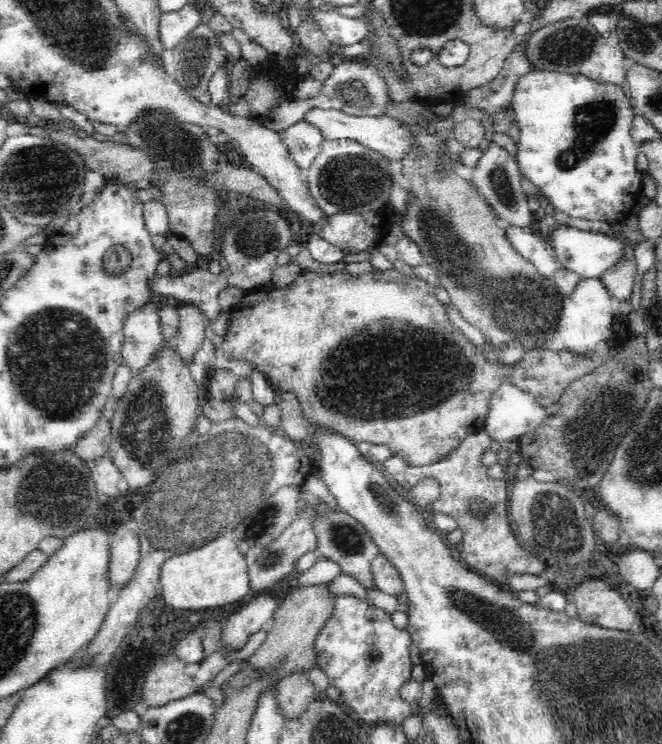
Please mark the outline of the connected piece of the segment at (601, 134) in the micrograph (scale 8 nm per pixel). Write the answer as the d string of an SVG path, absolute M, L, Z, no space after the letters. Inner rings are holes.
M532 69L517 82L511 107L520 129L516 155L520 177L523 175L535 184L554 210L572 218L606 221L610 225L631 214L640 197L644 173L636 167L640 150L631 137L633 121L638 115L622 86L577 72Z

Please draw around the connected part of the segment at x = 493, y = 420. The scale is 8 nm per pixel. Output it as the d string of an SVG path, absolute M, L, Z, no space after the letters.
M504 383L492 395L491 405L488 414L485 418L485 431L490 435L492 441L496 442L509 442L519 439L524 433L532 432L542 424L542 421L548 420L548 414L545 407L543 407L531 394L520 390L512 383Z

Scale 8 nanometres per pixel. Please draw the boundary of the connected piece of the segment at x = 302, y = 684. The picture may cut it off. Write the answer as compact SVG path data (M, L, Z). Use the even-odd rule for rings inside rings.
M296 670L289 677L276 682L275 697L286 721L304 714L310 703L320 696L305 672L306 670Z

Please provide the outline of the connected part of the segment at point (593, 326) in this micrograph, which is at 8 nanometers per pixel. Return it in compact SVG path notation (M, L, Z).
M600 277L581 278L574 290L568 296L564 296L557 326L563 348L574 354L585 356L594 353L598 345L606 344L614 336L612 302L613 298Z

